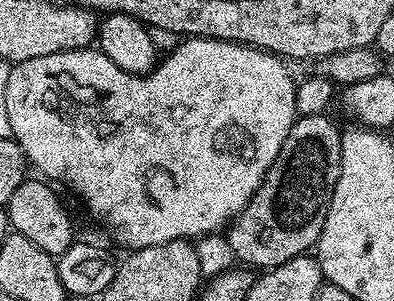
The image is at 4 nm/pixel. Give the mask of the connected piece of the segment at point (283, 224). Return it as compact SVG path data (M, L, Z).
M324 113L301 115L296 118L294 125L289 129L289 137L285 137L285 145L281 149L281 153L277 153L262 185L257 189L255 196L245 205L243 212L235 216L230 224L225 238L240 264L251 269L280 267L285 261L295 259L298 255L308 254L318 243L321 229L325 225L329 201L333 197L333 189L337 185L337 177L341 173L343 136L340 128L335 128L335 123L329 116L330 114Z

